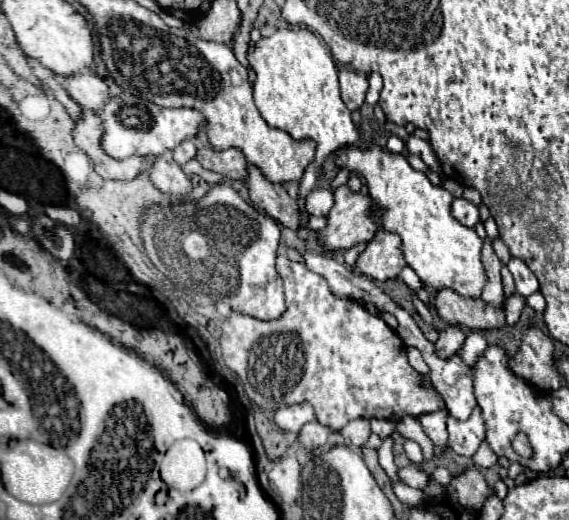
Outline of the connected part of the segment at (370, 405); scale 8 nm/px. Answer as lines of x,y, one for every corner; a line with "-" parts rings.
284,254
278,256
276,270
284,282
286,312
276,320
258,320
254,316
232,310
220,332
222,358
244,382
248,398
264,408
278,410
282,406
310,402
316,410
316,420
332,430
344,428
356,418
384,418
398,422
404,416
422,416
444,408
442,398
432,384
422,384
418,372
408,364
406,346
400,336
378,316
370,314
362,304
350,298
334,296
326,280
308,270
302,262
292,262

